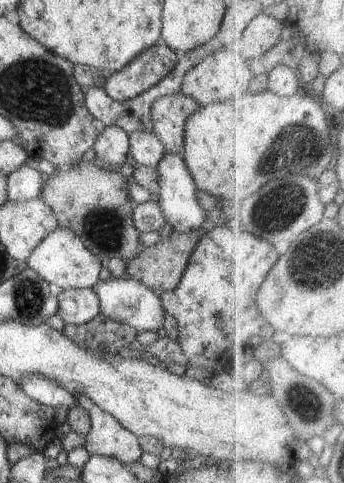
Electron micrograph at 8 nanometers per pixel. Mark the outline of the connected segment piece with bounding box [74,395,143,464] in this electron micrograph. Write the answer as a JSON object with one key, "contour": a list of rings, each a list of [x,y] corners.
{"contour":[[[74,396],[79,406],[88,412],[91,421],[84,447],[90,455],[103,455],[124,464],[141,460],[143,451],[138,437],[124,429],[110,414],[103,412],[88,398]]]}

